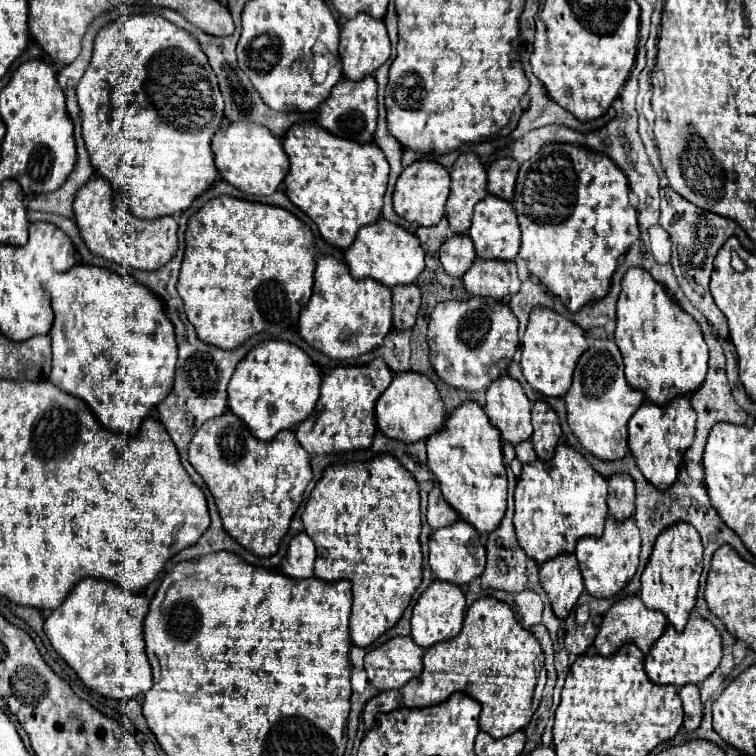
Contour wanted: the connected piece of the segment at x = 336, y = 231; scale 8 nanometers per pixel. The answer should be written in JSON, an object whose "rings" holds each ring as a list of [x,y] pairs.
{"rings":[[[301,122],[283,138],[291,170],[285,176],[285,194],[319,228],[323,240],[341,250],[353,244],[359,228],[381,218],[383,196],[389,178],[389,162],[377,144],[357,144],[325,132],[321,126]]]}

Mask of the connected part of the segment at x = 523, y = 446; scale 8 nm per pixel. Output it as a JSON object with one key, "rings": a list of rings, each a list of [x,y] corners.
{"rings":[[[525,440],[525,442],[517,444],[517,446],[515,446],[515,450],[517,450],[517,458],[519,458],[523,464],[529,464],[529,462],[537,460],[535,450],[533,450],[533,446],[531,446],[531,442],[529,442],[529,440]]]}

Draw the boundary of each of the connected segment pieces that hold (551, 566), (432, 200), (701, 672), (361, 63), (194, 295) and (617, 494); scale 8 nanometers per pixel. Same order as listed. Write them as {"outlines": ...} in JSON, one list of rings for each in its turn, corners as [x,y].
{"outlines":[[[[561,554],[541,564],[539,582],[551,600],[555,616],[561,620],[567,618],[583,592],[583,578],[575,554]]],[[[417,160],[401,172],[393,192],[393,208],[401,218],[409,222],[415,222],[419,226],[435,226],[445,214],[445,202],[451,192],[449,188],[451,176],[441,164],[431,160]]],[[[691,616],[683,632],[675,632],[675,628],[669,626],[653,644],[645,658],[645,672],[655,684],[673,684],[677,688],[685,684],[699,684],[719,666],[721,654],[723,642],[715,626],[701,616]]],[[[357,14],[341,26],[339,56],[345,78],[361,80],[369,76],[389,58],[389,54],[389,36],[381,20]]],[[[231,196],[213,198],[189,218],[185,242],[187,248],[177,292],[185,304],[187,318],[195,326],[199,340],[205,344],[213,344],[221,350],[233,350],[263,330],[273,328],[275,334],[279,334],[297,322],[301,308],[313,294],[315,238],[311,228],[285,208]]],[[[617,474],[609,478],[609,516],[623,522],[635,512],[635,482],[629,474]]]]}

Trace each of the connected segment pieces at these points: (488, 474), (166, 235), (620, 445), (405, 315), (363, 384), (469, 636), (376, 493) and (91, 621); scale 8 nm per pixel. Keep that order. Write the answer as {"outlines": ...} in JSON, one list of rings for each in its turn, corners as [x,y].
{"outlines":[[[[475,402],[459,406],[445,424],[445,432],[437,432],[427,440],[429,468],[437,476],[445,502],[471,524],[479,534],[489,534],[507,510],[507,476],[503,466],[501,436],[489,426],[485,410]]],[[[91,178],[75,196],[75,222],[87,248],[111,262],[119,262],[137,270],[157,270],[165,266],[177,252],[177,222],[173,216],[141,220],[113,200],[113,188],[107,180]]],[[[593,340],[593,346],[579,358],[573,384],[565,394],[567,422],[581,446],[595,458],[611,462],[627,454],[627,422],[643,404],[643,392],[629,388],[623,374],[623,358],[613,340]]],[[[417,284],[393,288],[393,328],[409,330],[415,324],[415,316],[421,304],[421,290]]],[[[376,358],[368,364],[361,366],[335,367],[325,372],[323,384],[321,384],[321,396],[317,400],[315,410],[307,420],[303,420],[297,428],[297,440],[311,456],[321,454],[339,454],[339,452],[351,452],[351,450],[367,450],[373,442],[373,436],[377,432],[375,426],[375,400],[381,396],[381,392],[391,384],[393,372],[381,358]]],[[[495,598],[475,600],[467,610],[461,634],[427,648],[423,664],[423,672],[405,684],[403,704],[427,708],[445,702],[455,692],[465,692],[483,706],[479,728],[493,738],[523,730],[545,688],[545,656],[539,642],[515,620],[511,606]]],[[[391,454],[376,455],[369,462],[329,466],[317,486],[313,488],[305,512],[301,516],[307,536],[317,546],[315,576],[325,582],[351,580],[353,608],[349,620],[351,644],[367,648],[383,632],[393,628],[411,602],[413,592],[423,580],[421,572],[421,512],[419,512],[419,486],[413,474],[399,464]]],[[[85,578],[45,620],[53,650],[77,672],[87,688],[105,698],[135,698],[151,688],[151,664],[145,654],[143,618],[149,600],[125,592],[119,584]]]]}

